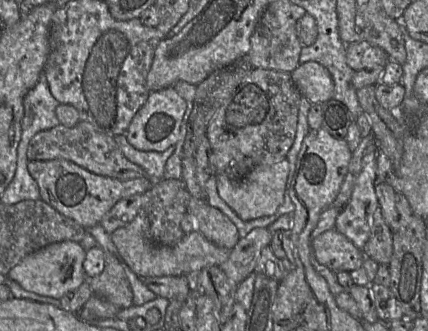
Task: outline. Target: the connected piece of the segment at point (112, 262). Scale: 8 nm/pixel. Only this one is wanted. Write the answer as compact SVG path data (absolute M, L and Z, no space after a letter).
M104 250L104 255L104 269L99 275L89 279L93 294L101 296L119 308L132 306L132 290L119 260L108 250Z

